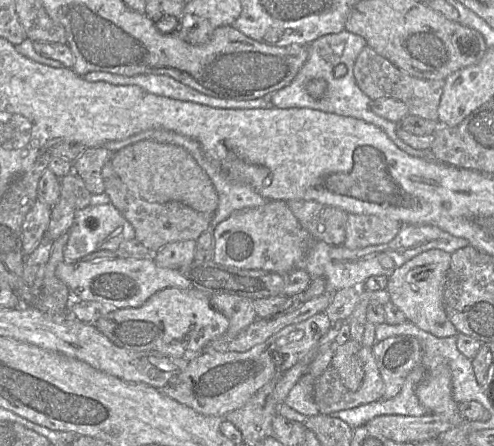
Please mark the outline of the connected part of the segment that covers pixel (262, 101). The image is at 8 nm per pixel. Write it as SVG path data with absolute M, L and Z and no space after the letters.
M93 71L83 76L88 82L106 82L115 85L135 85L146 92L180 101L194 102L213 108L223 109L256 109L274 107L269 100L270 95L254 100L232 100L215 98L184 85L166 75L142 74L123 76L104 71Z

